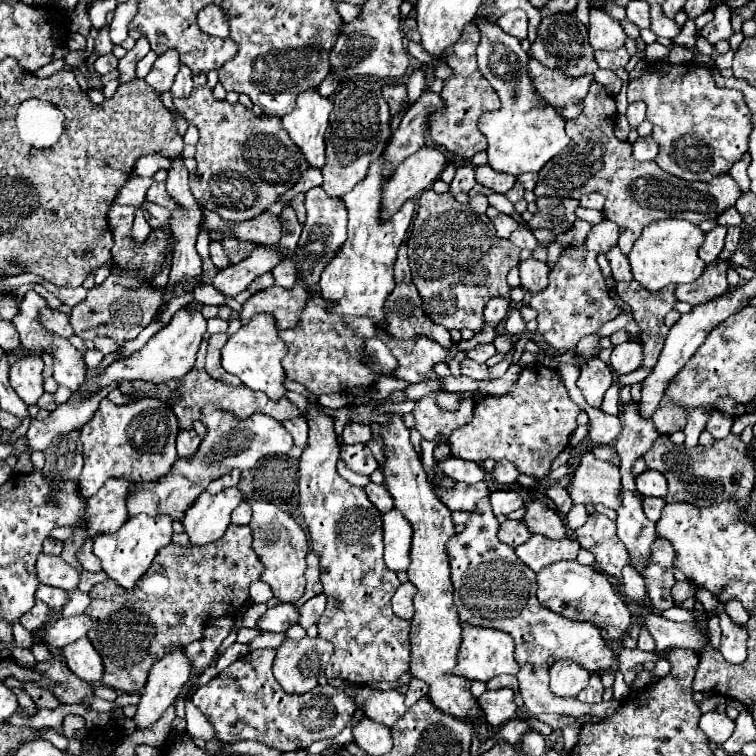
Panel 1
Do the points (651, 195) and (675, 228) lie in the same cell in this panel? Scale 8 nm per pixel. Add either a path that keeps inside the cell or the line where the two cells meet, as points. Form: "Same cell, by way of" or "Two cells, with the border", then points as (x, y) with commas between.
Two cells, with the border (627, 256), (630, 254), (638, 237), (643, 233), (644, 227), (651, 225), (653, 222), (660, 219), (676, 218), (685, 219), (699, 225)

